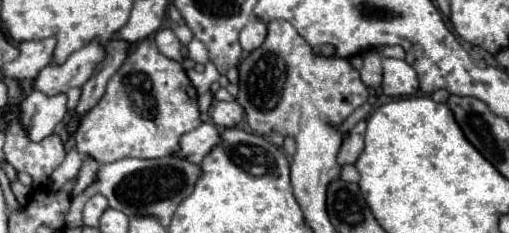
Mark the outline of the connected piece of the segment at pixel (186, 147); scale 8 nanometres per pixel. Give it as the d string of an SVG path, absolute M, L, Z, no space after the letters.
M203 122L197 130L189 132L181 140L181 150L177 152L179 158L187 158L193 164L201 164L203 158L221 144L221 130L215 128L211 122Z

